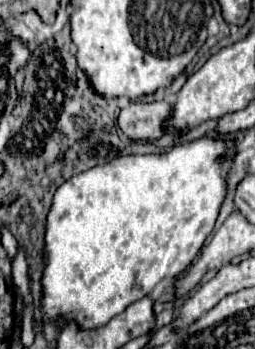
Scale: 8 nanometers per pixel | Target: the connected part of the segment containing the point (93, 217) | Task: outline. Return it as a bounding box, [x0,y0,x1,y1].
[41,137,235,329]

